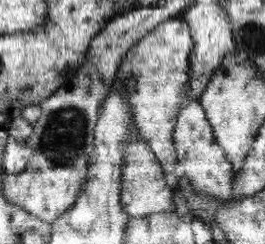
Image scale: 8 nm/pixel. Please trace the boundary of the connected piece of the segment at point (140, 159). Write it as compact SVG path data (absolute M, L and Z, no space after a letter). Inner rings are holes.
M135 131L135 137L125 149L125 164L122 170L122 185L120 193L120 204L122 210L129 218L144 217L152 214L167 214L176 212L176 204L172 196L173 188L166 184L162 177L162 168L158 160L152 154L148 144Z

